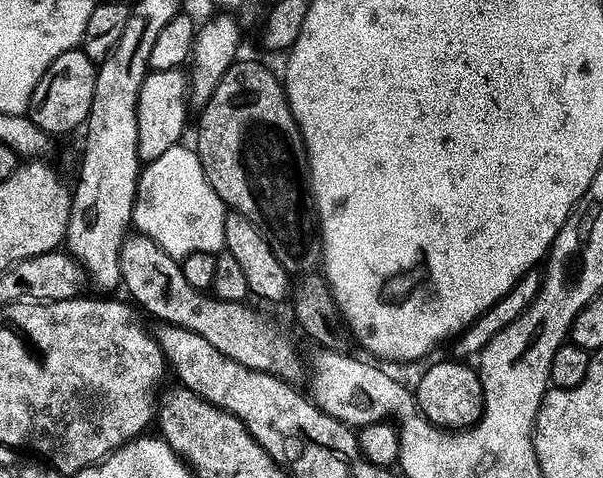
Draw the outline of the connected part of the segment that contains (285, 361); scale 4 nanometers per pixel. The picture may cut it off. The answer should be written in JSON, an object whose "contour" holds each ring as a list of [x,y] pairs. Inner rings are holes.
{"contour":[[[140,233],[134,236],[122,244],[121,280],[124,288],[147,312],[168,326],[199,333],[224,356],[253,371],[267,372],[285,382],[297,382],[301,375],[297,349],[277,326],[263,319],[248,304],[223,302],[216,296],[207,296],[202,290],[197,290],[187,282],[182,264],[165,248]]]}

